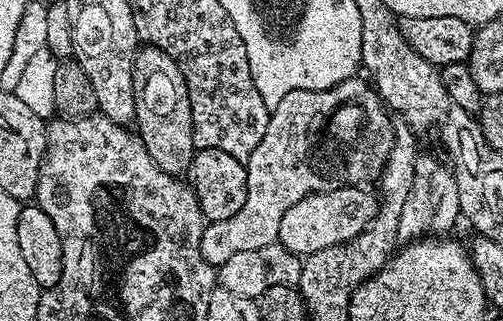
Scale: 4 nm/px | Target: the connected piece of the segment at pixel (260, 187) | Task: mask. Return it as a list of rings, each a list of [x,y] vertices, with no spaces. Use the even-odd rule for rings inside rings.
[[[358,75],[352,76],[332,89],[288,91],[288,95],[284,95],[284,99],[273,106],[264,139],[245,161],[248,195],[244,199],[244,207],[240,207],[240,211],[236,211],[232,219],[207,224],[200,239],[200,251],[210,265],[223,265],[228,263],[228,259],[232,259],[232,255],[243,251],[257,251],[259,247],[268,247],[277,242],[281,220],[292,208],[292,205],[284,203],[284,145],[290,145],[290,139],[302,139],[302,119],[318,119],[322,111],[335,111],[342,105],[361,102],[361,97],[366,93],[367,82],[362,82],[360,78]]]

